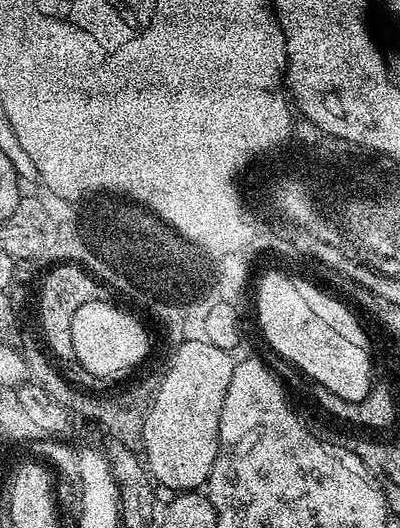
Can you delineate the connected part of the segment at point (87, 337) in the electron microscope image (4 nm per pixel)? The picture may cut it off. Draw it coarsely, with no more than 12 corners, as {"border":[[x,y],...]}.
{"border":[[109,300],[71,320],[75,362],[97,378],[145,360],[135,316]]}

